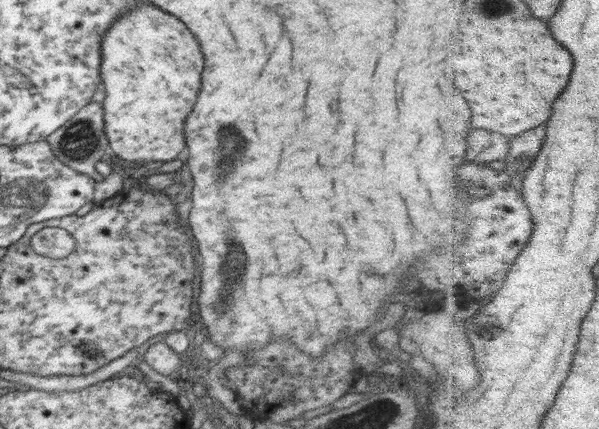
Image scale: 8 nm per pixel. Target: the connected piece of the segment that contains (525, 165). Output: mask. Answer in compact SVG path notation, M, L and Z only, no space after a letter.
M540 126L536 130L530 130L526 134L520 134L511 138L513 146L511 153L506 158L507 170L513 175L521 174L525 177L534 166L539 152L547 139L548 126Z

